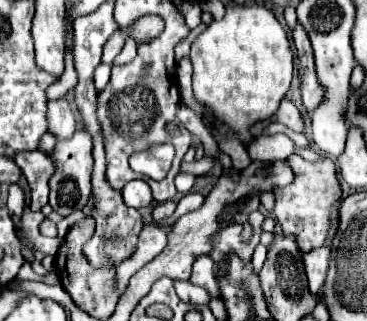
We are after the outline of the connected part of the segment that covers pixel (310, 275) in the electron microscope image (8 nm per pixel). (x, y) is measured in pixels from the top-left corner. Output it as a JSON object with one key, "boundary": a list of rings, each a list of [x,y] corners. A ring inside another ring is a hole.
{"boundary":[[[327,245],[311,249],[309,253],[303,253],[303,265],[305,265],[305,273],[307,273],[307,281],[309,281],[309,291],[313,295],[319,293],[327,269],[329,269],[329,253],[331,249]]]}

